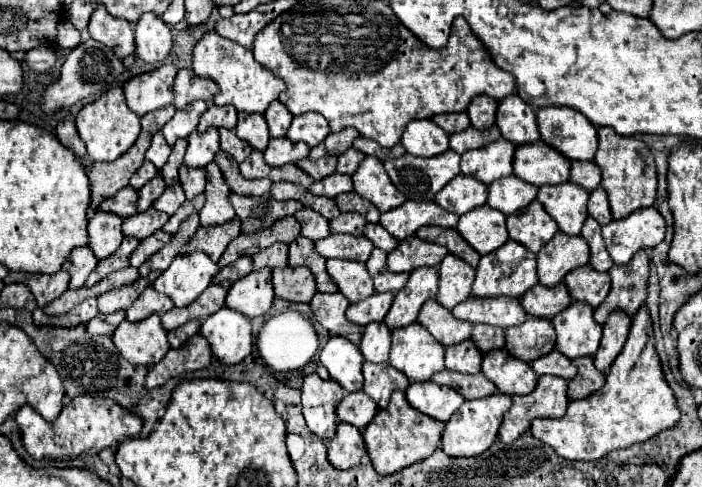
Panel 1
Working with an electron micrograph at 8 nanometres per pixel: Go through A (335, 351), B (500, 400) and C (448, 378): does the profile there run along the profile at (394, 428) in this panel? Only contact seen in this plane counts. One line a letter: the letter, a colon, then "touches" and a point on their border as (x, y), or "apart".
A: apart
B: touches (441, 435)
C: apart

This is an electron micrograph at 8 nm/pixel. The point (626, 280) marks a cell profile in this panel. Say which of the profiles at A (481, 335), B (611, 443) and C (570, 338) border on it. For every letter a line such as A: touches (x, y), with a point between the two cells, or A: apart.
A: apart
B: touches (637, 309)
C: touches (595, 318)

